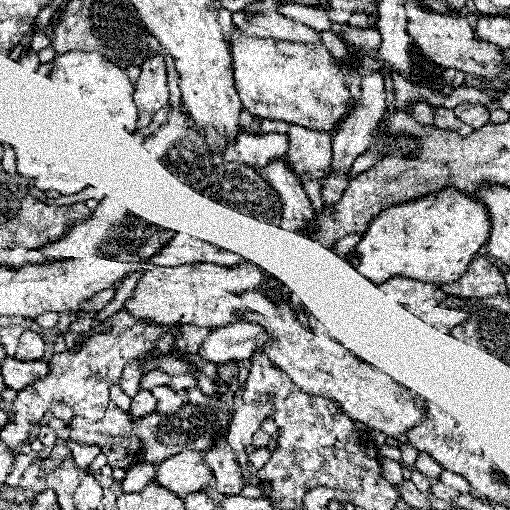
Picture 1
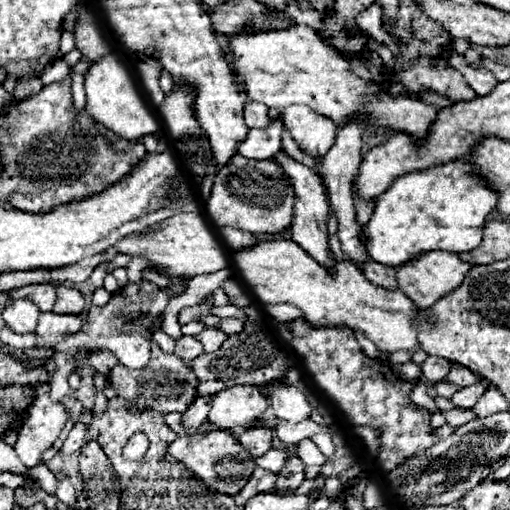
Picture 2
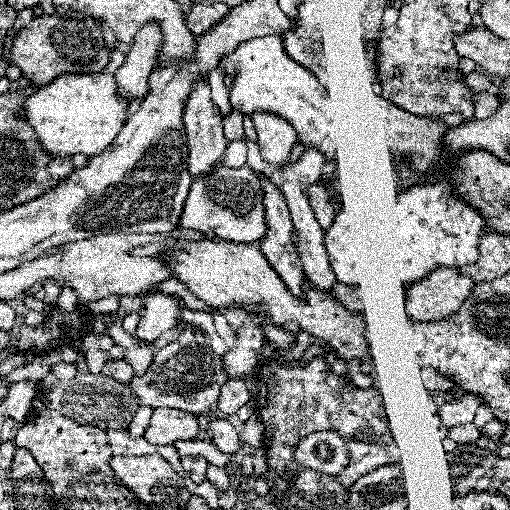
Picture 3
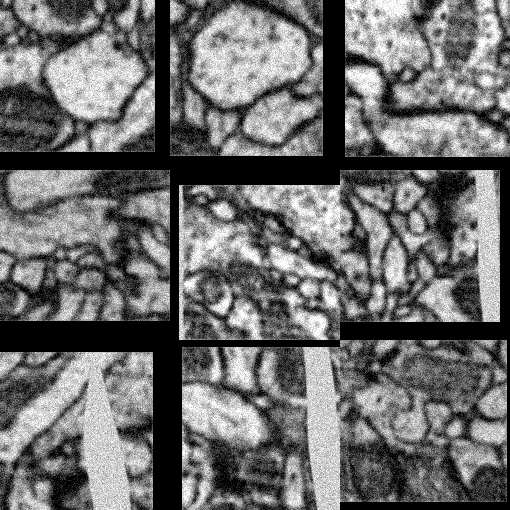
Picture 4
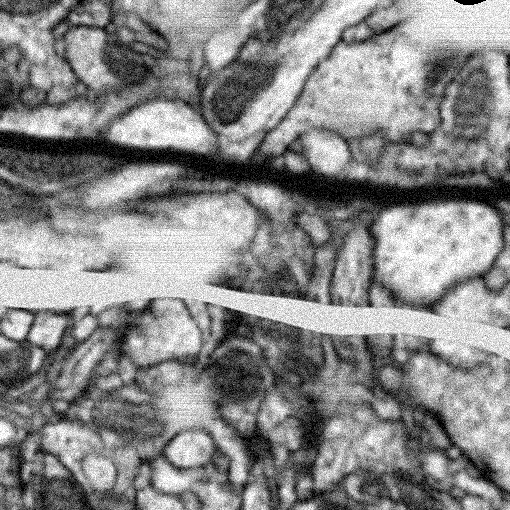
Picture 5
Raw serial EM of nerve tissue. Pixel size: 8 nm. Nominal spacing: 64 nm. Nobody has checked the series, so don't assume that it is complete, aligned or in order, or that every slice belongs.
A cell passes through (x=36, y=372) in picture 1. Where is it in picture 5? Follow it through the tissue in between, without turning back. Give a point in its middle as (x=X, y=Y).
(x=4, y=363)

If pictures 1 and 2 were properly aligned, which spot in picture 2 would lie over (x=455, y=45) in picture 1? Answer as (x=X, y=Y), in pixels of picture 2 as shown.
(x=453, y=9)

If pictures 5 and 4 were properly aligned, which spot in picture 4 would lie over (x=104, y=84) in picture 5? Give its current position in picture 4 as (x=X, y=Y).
(x=47, y=25)

